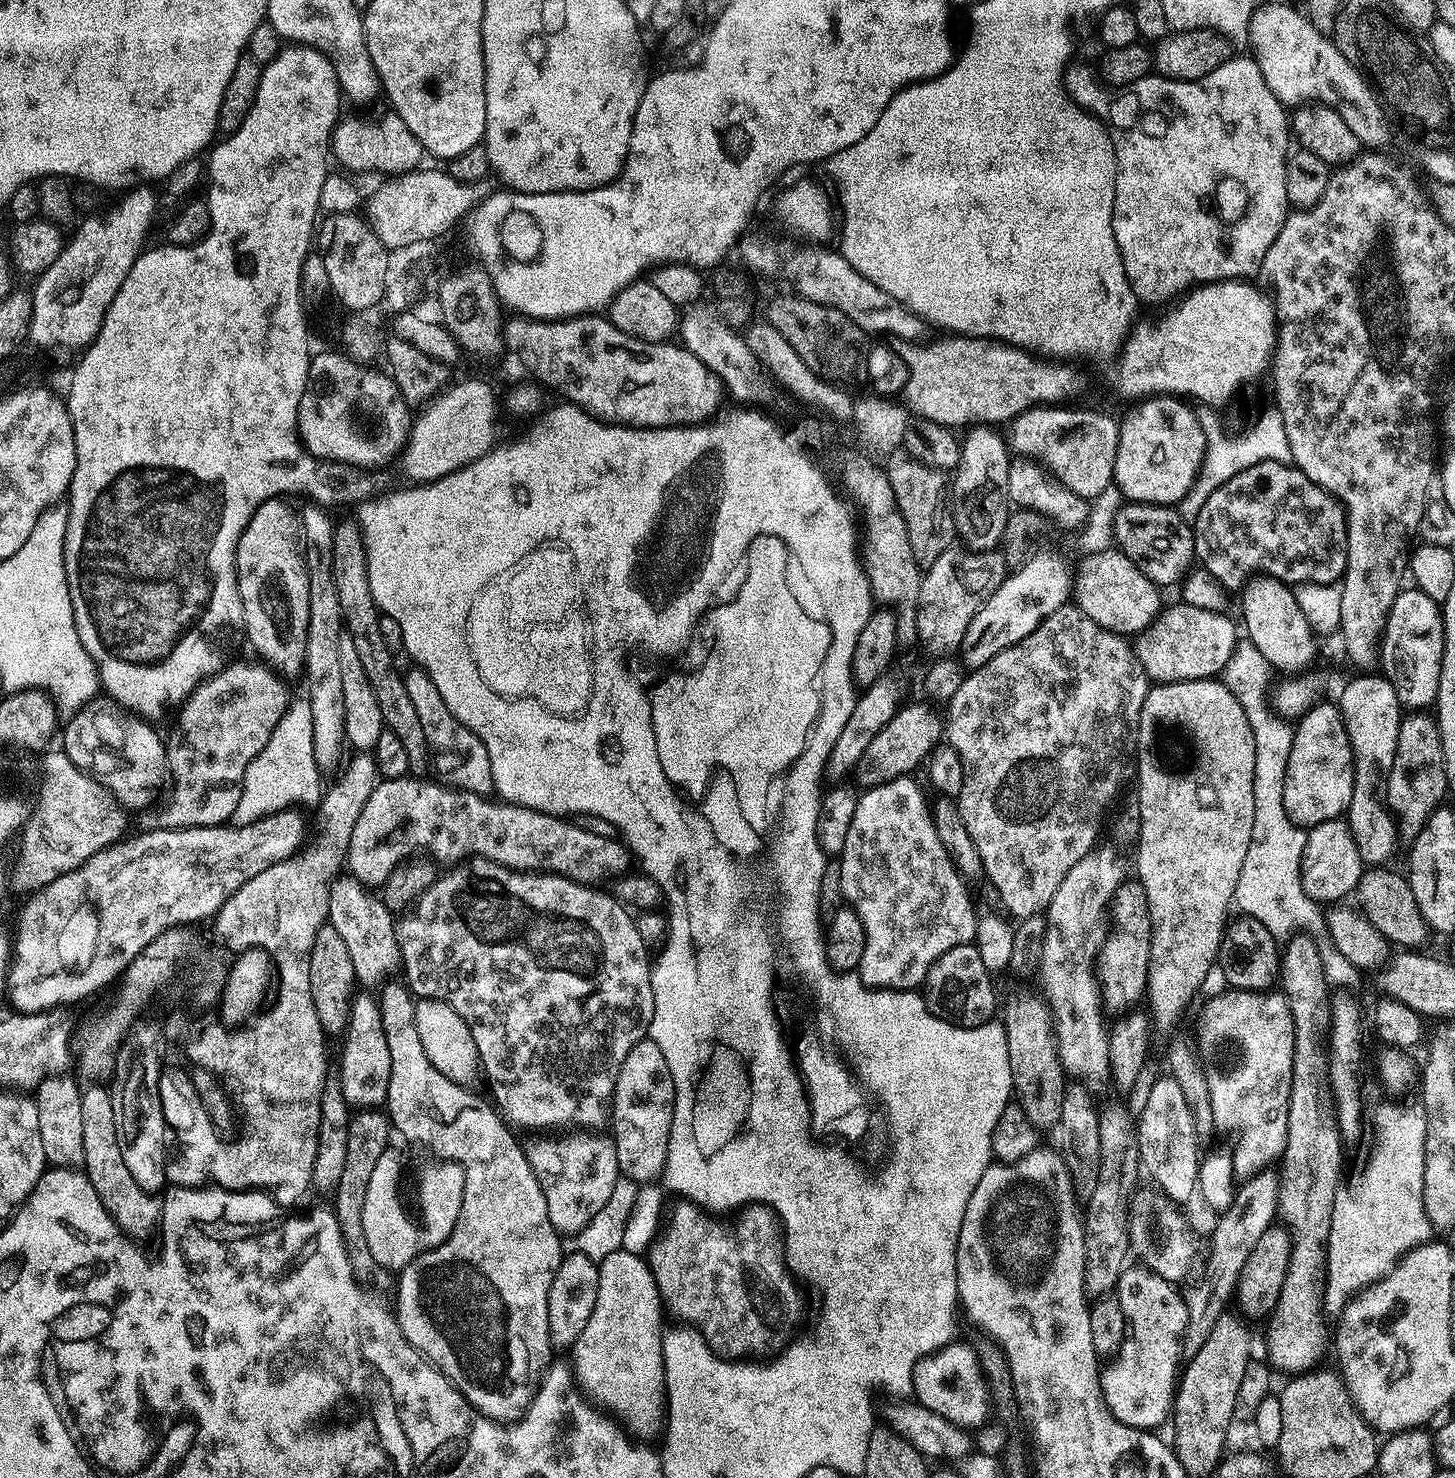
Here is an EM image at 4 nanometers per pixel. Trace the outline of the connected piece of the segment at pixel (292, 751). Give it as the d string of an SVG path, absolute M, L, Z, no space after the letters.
M306 698L293 699L271 732L264 748L252 759L243 774L242 794L234 808L231 823L250 825L272 813L302 806L319 805L324 793L322 774L314 762L313 714Z

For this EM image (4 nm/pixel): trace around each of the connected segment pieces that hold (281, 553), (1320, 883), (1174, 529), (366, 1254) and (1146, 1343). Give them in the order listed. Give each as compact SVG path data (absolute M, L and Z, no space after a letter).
M277 498L262 502L250 518L242 538L236 547L236 581L242 598L244 611L244 631L247 643L256 647L261 661L281 677L296 676L305 671L306 638L310 622L310 578L304 561L300 517L297 509L292 509L287 499Z
M1341 818L1316 824L1313 828L1307 829L1307 834L1306 846L1304 847L1302 862L1300 863L1300 877L1302 878L1302 886L1306 895L1317 902L1325 902L1324 900L1340 902L1343 901L1340 900L1343 896L1351 897L1356 891L1356 883L1360 881L1360 875L1364 873L1366 865L1358 854L1358 846L1350 834L1350 826L1347 819Z
M1127 503L1116 515L1114 530L1119 551L1124 552L1153 584L1159 587L1166 588L1174 583L1177 585L1195 563L1195 529L1175 507Z
M360 1110L353 1115L350 1122L350 1134L346 1138L346 1163L342 1169L342 1179L338 1181L334 1193L336 1221L340 1227L342 1242L346 1246L352 1277L361 1282L367 1282L375 1272L378 1272L362 1228L362 1208L365 1205L366 1190L369 1189L374 1166L377 1165L384 1148L389 1147L388 1132L390 1133L390 1121L383 1111Z
M1143 1266L1125 1267L1120 1281L1116 1284L1116 1292L1125 1318L1128 1319L1128 1330L1119 1352L1116 1353L1109 1368L1100 1373L1100 1386L1106 1393L1108 1408L1116 1418L1131 1428L1145 1430L1159 1429L1159 1424L1169 1419L1172 1402L1176 1398L1178 1375L1182 1370L1182 1341L1184 1330L1188 1325L1188 1303L1175 1283L1164 1280L1156 1272Z

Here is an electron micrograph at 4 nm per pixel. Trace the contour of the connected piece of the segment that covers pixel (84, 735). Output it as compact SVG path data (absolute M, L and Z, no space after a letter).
M100 694L88 704L82 705L76 712L67 717L68 725L63 725L64 744L62 750L82 771L88 773L100 783L103 788L110 790L110 794L121 807L127 808L129 813L140 814L145 809L151 809L159 798L159 788L169 783L168 749L162 736L155 732L149 721L131 713L127 708L121 708L115 700Z

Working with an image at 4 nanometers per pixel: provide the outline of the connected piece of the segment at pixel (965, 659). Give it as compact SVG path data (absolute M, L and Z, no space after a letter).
M1041 550L1018 569L1009 571L1002 586L990 594L987 602L974 614L966 630L966 638L960 643L959 659L965 669L981 668L1002 650L1022 642L1054 610L1069 603L1074 592L1074 576L1054 553Z

